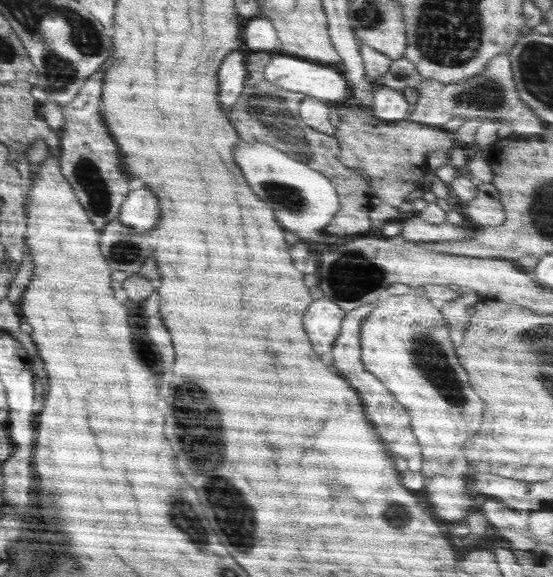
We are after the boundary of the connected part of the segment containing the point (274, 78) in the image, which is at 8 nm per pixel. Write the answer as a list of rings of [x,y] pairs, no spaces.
[[[277,54],[271,58],[264,70],[267,82],[279,88],[291,91],[292,93],[303,93],[307,97],[313,97],[321,102],[349,102],[350,91],[346,77],[342,71],[327,63],[309,62],[303,58],[293,58],[285,54]]]

